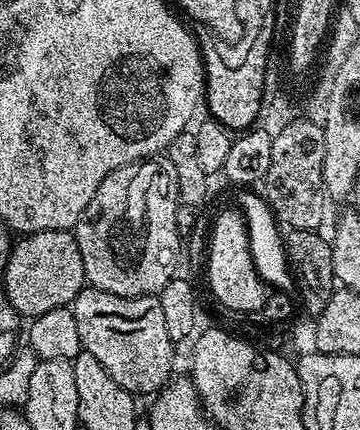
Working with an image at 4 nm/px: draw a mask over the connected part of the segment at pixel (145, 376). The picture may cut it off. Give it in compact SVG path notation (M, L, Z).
M87 285L75 296L72 309L82 349L100 360L104 372L108 372L120 388L135 396L153 396L170 381L175 373L176 344L168 336L158 297L125 298Z

